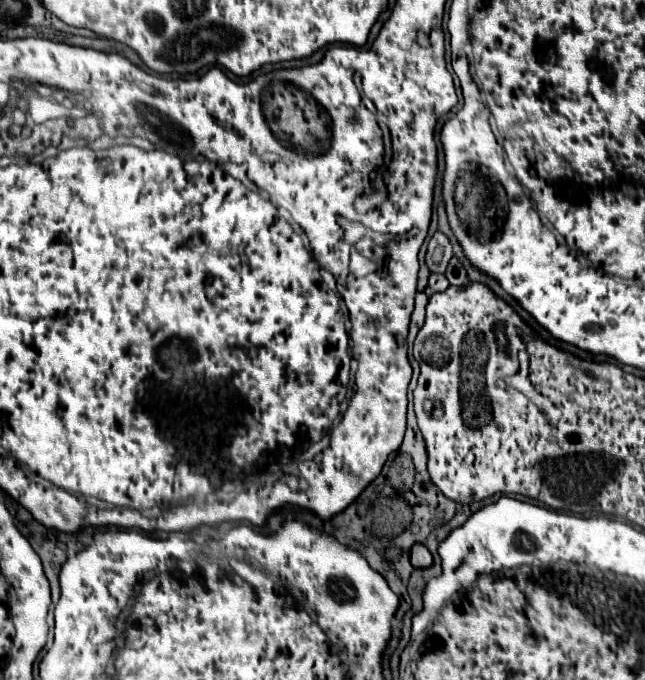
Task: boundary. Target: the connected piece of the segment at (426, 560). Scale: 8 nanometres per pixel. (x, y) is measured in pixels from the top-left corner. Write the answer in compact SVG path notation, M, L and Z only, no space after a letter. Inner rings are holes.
M414 543L412 551L410 551L410 561L412 561L414 567L430 567L432 565L432 555L426 549L426 545Z

